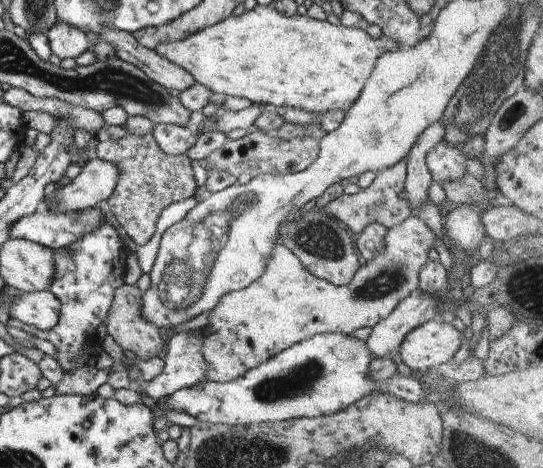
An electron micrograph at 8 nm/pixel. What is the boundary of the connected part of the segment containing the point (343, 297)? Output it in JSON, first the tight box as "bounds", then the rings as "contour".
{"bounds":[199,216,437,383],"contour":[[[417,216],[409,217],[405,219],[404,223],[399,223],[395,227],[391,227],[385,233],[385,241],[381,243],[381,248],[377,251],[377,255],[373,259],[369,259],[364,265],[359,265],[357,273],[353,275],[353,279],[348,285],[335,286],[329,281],[314,277],[301,265],[301,261],[297,259],[295,253],[291,253],[287,247],[283,246],[281,243],[278,243],[273,247],[273,253],[269,257],[269,263],[265,265],[265,271],[263,275],[259,277],[253,283],[249,283],[245,289],[240,291],[233,291],[223,295],[219,302],[211,311],[205,313],[208,318],[208,324],[203,330],[203,346],[201,353],[205,359],[205,365],[207,365],[207,373],[205,373],[205,379],[201,379],[199,383],[207,383],[207,381],[213,382],[229,382],[237,379],[237,377],[243,376],[245,373],[248,373],[251,369],[258,367],[261,363],[268,361],[271,357],[277,355],[277,353],[282,353],[285,349],[291,347],[291,345],[296,345],[298,342],[304,341],[306,338],[314,337],[315,335],[321,333],[341,333],[344,335],[350,335],[359,330],[360,328],[377,326],[385,317],[389,317],[393,313],[393,309],[397,308],[397,305],[405,300],[413,291],[417,291],[419,287],[419,275],[422,271],[422,268],[427,263],[429,249],[431,247],[435,248],[435,243],[437,243],[437,235],[429,229],[429,227],[421,221]]]}

